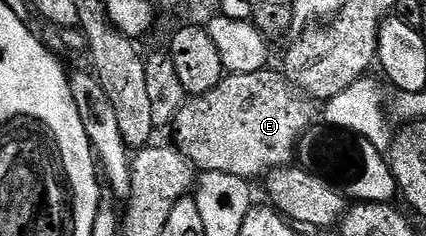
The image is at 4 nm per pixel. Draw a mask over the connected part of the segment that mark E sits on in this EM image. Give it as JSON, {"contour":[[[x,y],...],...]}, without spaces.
{"contour":[[[266,68],[248,74],[228,73],[213,90],[185,100],[173,121],[178,151],[202,173],[233,174],[246,180],[264,177],[275,168],[288,167],[296,157],[302,135],[312,125],[314,101],[297,89],[284,71],[278,71]]]}

